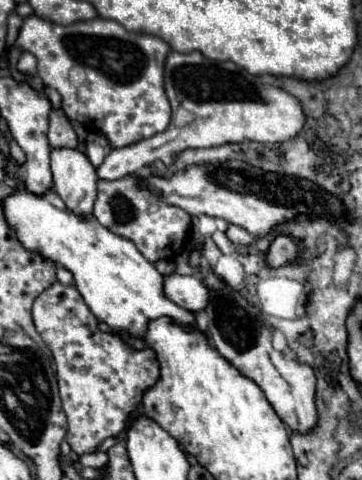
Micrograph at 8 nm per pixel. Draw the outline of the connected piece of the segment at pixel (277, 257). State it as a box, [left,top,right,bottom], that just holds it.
[269,235,299,267]

